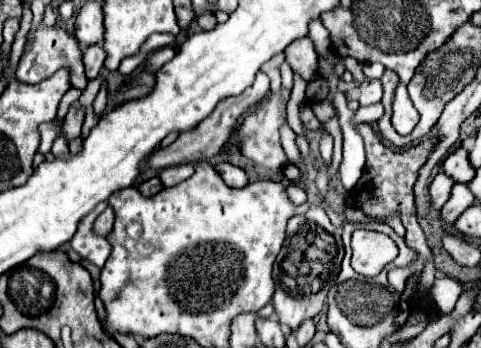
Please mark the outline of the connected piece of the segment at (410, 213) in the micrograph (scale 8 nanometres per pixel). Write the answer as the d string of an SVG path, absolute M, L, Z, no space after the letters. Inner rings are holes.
M361 123L357 125L357 131L363 135L365 139L365 151L367 151L367 165L363 170L363 175L358 181L355 189L353 190L353 197L356 200L356 192L360 192L362 189L368 189L370 194L373 195L371 201L365 201L360 203L360 208L365 211L365 215L371 215L375 219L383 219L383 217L391 217L399 211L399 217L407 229L407 235L405 235L405 243L407 247L411 247L415 253L417 253L417 261L411 261L409 267L395 267L389 271L389 279L391 279L391 285L403 293L405 289L405 281L411 277L411 275L421 275L423 271L423 263L427 257L431 257L431 249L427 247L425 243L425 235L417 223L417 215L415 215L415 205L413 205L413 185L417 181L417 175L419 175L419 169L421 165L427 161L427 155L433 151L433 139L427 139L423 143L419 143L417 147L411 147L411 149L405 149L405 151L393 151L389 147L385 147L381 143L381 139L375 135L375 131L371 129L371 125L367 123Z

